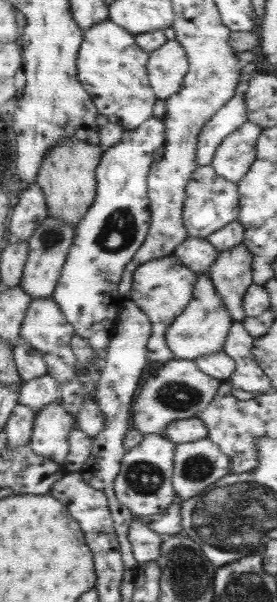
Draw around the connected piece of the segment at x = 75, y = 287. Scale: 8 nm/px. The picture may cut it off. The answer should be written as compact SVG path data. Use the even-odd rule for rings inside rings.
M152 116L136 128L123 129L120 140L103 149L95 170L92 204L74 227L73 239L60 268L56 287L50 294L74 334L84 338L95 355L81 374L76 373L84 397L75 425L91 440L104 426L104 417L92 397L93 381L103 365L102 352L112 338L116 314L125 302L117 292L118 282L124 266L132 260L148 230L150 213L146 177L154 160L152 152L164 144L164 129L162 120Z

